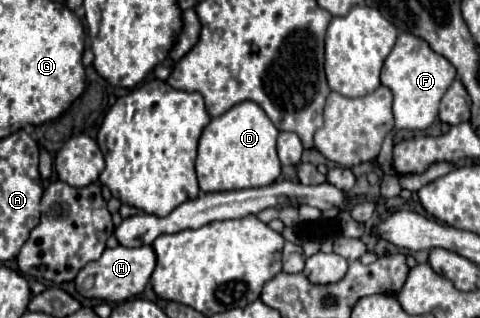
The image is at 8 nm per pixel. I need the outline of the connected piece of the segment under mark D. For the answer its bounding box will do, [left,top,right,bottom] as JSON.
[197,102,281,192]

